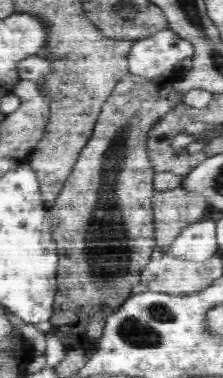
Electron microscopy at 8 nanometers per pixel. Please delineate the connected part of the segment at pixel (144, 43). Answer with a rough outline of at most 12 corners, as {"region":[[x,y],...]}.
{"region":[[167,25],[131,48],[130,75],[157,81],[192,57]]}

